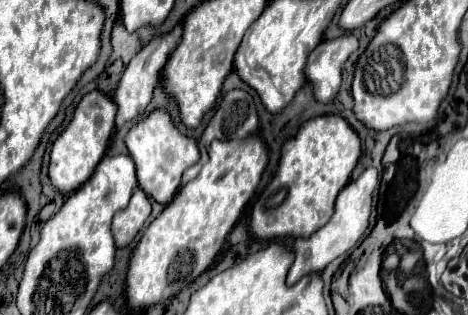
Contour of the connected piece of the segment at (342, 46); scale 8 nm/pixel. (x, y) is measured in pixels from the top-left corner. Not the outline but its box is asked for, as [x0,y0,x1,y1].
[304,35,358,103]

